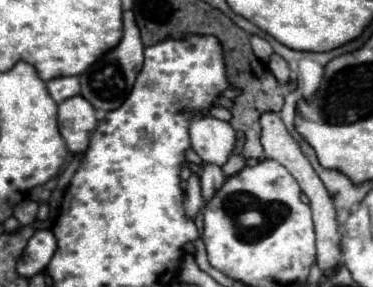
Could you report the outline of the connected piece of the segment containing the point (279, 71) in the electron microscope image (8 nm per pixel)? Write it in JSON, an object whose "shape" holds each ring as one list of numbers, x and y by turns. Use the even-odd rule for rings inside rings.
{"shape":[[273,54,271,60,269,60,269,70,273,72,273,76,279,80,279,82,289,82,289,64,285,64,285,60,281,60,281,56]]}

